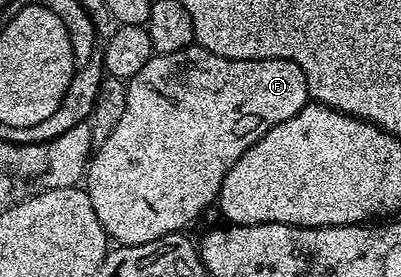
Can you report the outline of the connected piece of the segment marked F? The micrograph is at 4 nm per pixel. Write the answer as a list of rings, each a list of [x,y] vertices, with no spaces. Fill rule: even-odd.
[[[196,45],[179,53],[154,53],[127,86],[127,109],[119,125],[94,150],[83,180],[99,225],[110,240],[126,247],[184,232],[188,223],[214,206],[231,165],[276,123],[295,117],[311,99],[307,77],[295,61],[228,59]]]

